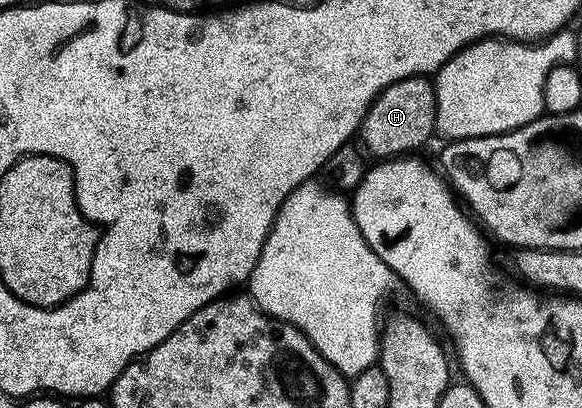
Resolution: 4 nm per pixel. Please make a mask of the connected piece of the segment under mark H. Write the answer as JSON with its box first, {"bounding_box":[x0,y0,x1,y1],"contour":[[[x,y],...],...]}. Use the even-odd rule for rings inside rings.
{"bounding_box":[357,76,437,158],"contour":[[[410,76],[393,82],[371,104],[357,133],[362,147],[375,158],[394,158],[418,153],[422,144],[436,135],[437,98],[434,83],[427,76]]]}

